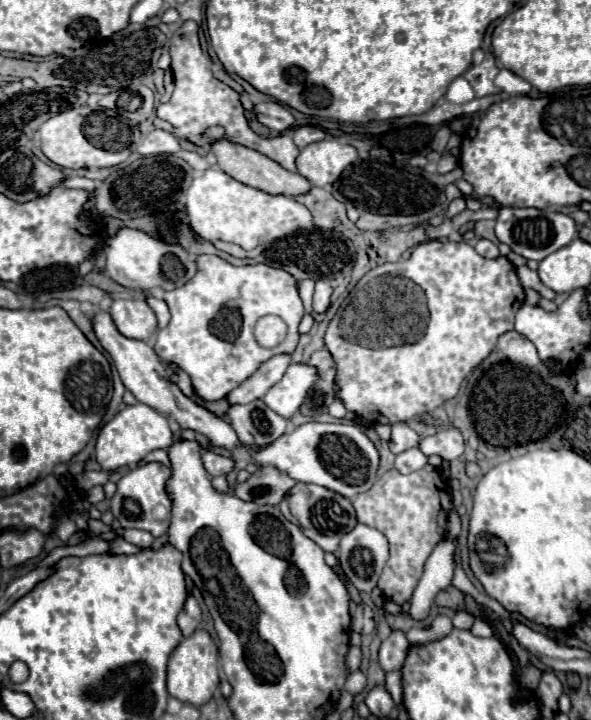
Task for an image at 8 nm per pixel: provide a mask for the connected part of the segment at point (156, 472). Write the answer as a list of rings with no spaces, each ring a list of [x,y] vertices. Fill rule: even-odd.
[[[148,463],[144,467],[136,467],[132,471],[128,471],[120,481],[118,481],[118,491],[110,501],[110,509],[114,513],[114,517],[118,519],[122,529],[142,529],[152,533],[154,537],[160,537],[162,533],[168,531],[170,527],[170,509],[172,509],[172,499],[166,491],[166,483],[170,479],[172,471],[166,465],[160,463]],[[164,507],[166,509],[166,517],[164,519],[156,519],[156,509]]]

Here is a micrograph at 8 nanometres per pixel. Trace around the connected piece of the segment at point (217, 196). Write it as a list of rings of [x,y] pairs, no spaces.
[[[206,169],[198,175],[186,199],[188,219],[192,229],[206,241],[230,241],[242,249],[254,249],[256,245],[274,242],[286,233],[298,229],[314,229],[310,211],[290,195],[270,195],[256,187],[248,187],[234,177],[226,175],[222,169]]]

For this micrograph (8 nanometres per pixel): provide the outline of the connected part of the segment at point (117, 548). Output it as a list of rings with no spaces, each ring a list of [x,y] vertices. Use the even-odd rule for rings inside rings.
[[[117,538],[110,545],[108,552],[110,554],[116,554],[116,555],[122,555],[122,554],[130,555],[130,554],[137,553],[139,550],[140,549],[137,546],[128,543],[123,538]]]

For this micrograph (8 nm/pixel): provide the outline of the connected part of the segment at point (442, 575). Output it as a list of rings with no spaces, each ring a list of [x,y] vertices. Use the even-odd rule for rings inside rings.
[[[450,537],[442,539],[424,565],[424,575],[418,587],[412,593],[410,615],[414,619],[424,619],[430,611],[430,605],[438,591],[446,589],[452,583],[454,575],[454,541]]]

